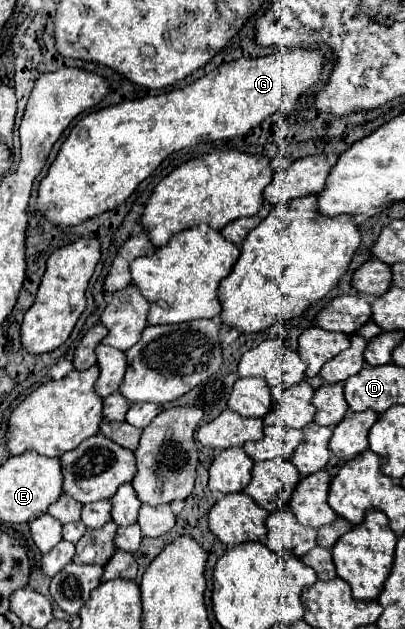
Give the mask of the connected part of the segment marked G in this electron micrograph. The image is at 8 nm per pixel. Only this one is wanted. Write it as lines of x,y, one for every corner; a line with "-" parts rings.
291,49
279,51
267,57
240,58
217,67
215,71
203,75
191,85
173,89
155,97
143,97
133,101
123,101
119,105
103,107
85,115
69,133
61,145
57,159
51,163
47,175
39,183
37,191
37,209
39,213
57,227
73,227
91,217
97,217
113,207
121,205
135,187
147,179
163,159
173,151
193,147
203,141
217,141
227,137
245,135
249,129
257,127
265,117
273,113
283,113
288,117
293,113
297,99
305,93
321,75
325,57
319,51

